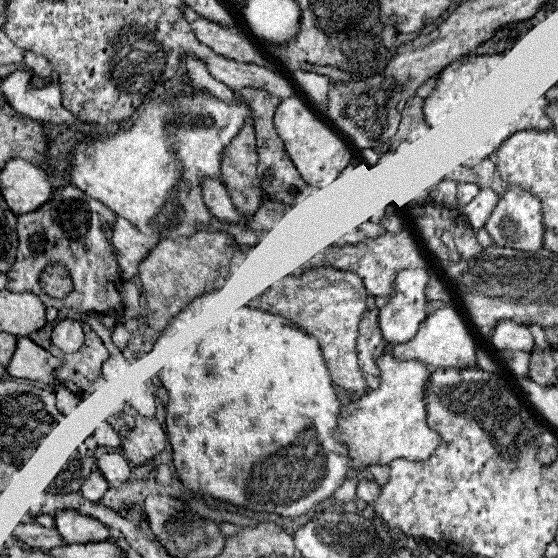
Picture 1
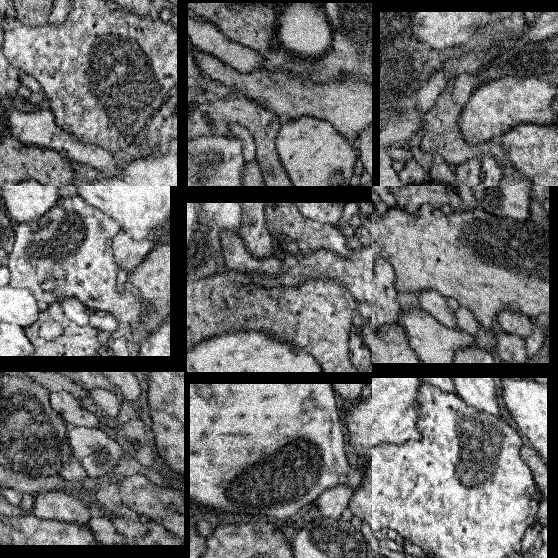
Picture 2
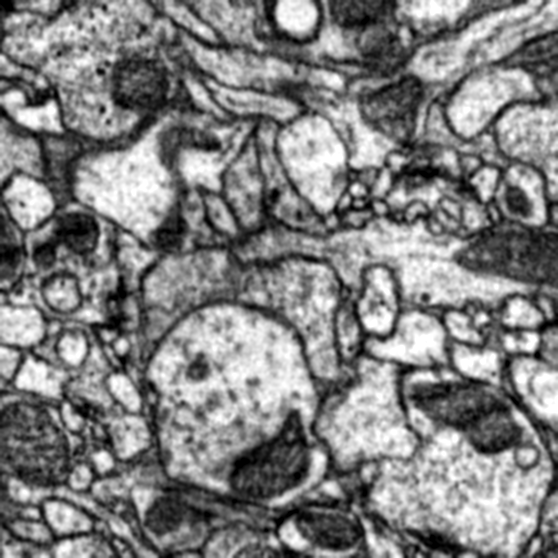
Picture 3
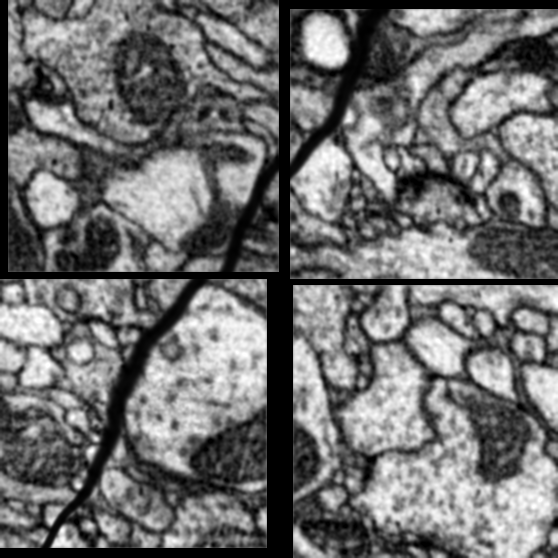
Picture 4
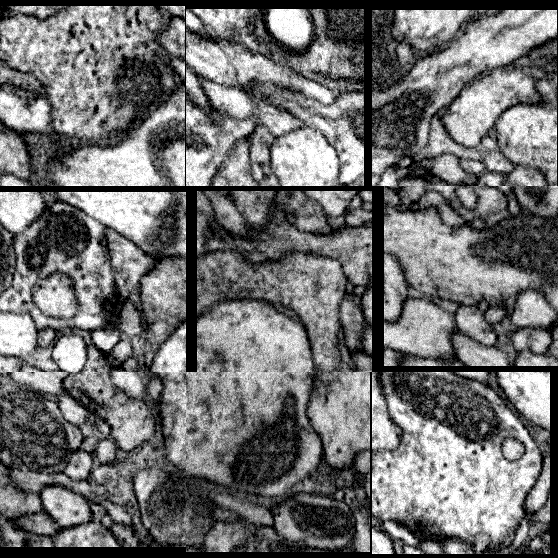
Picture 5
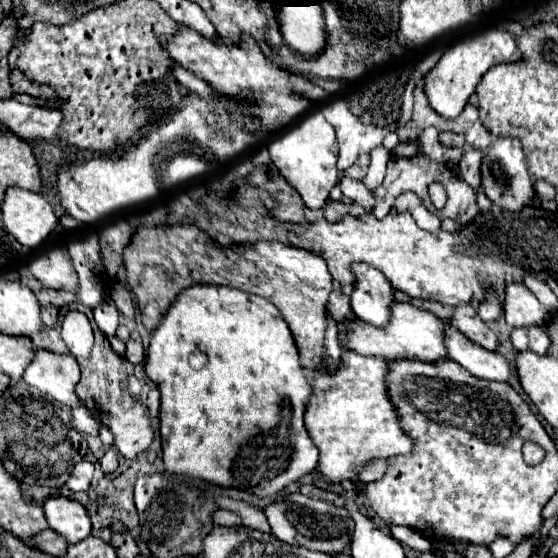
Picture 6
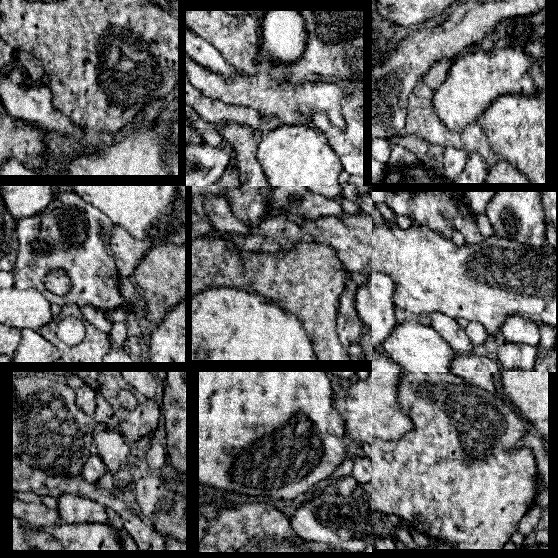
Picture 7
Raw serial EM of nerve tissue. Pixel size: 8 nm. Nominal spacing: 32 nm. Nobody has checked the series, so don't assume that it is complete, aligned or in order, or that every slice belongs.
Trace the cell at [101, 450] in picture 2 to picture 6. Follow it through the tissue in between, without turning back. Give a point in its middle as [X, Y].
[110, 463]

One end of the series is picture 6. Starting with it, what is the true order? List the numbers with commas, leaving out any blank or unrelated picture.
6, 5, 3, 1, 7, 4, 2

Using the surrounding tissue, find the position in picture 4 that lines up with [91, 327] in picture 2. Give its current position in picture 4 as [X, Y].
[118, 345]

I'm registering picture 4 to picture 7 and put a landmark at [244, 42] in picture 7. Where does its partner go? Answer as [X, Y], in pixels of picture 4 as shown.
[273, 25]

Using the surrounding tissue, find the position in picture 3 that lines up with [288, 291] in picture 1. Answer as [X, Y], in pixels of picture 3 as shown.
[269, 284]

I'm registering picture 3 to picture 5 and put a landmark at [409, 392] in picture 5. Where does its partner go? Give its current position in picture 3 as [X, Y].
[424, 401]

